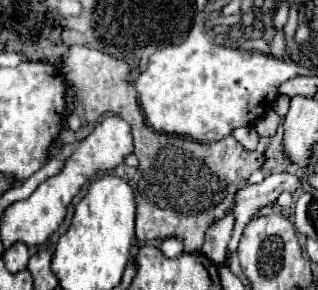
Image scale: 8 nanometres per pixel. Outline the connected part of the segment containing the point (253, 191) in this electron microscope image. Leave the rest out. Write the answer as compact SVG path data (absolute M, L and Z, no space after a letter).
M281 172L281 174L267 176L261 184L245 184L241 190L237 190L235 202L233 202L233 212L235 212L235 218L239 220L239 224L235 224L235 232L233 232L231 242L227 246L227 258L219 266L223 266L223 268L229 266L229 258L239 244L243 228L255 216L255 208L263 208L265 204L275 200L281 192L293 194L299 186L301 186L301 182L297 176Z

